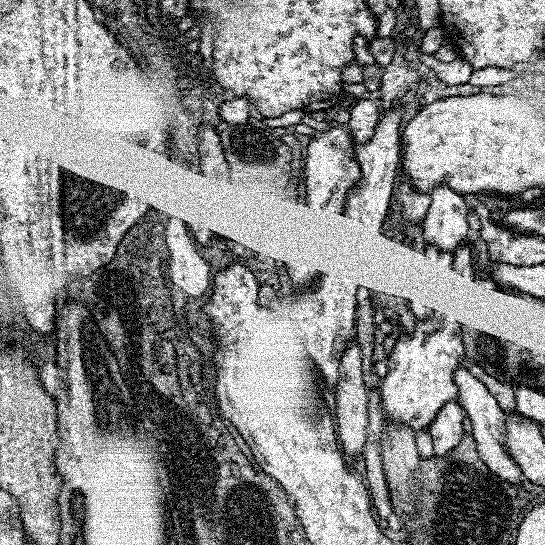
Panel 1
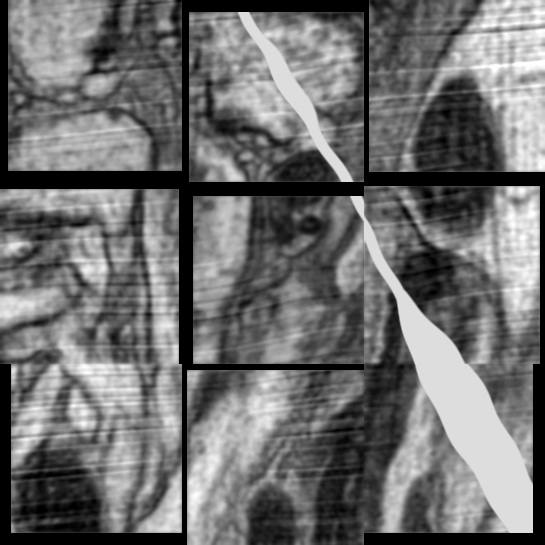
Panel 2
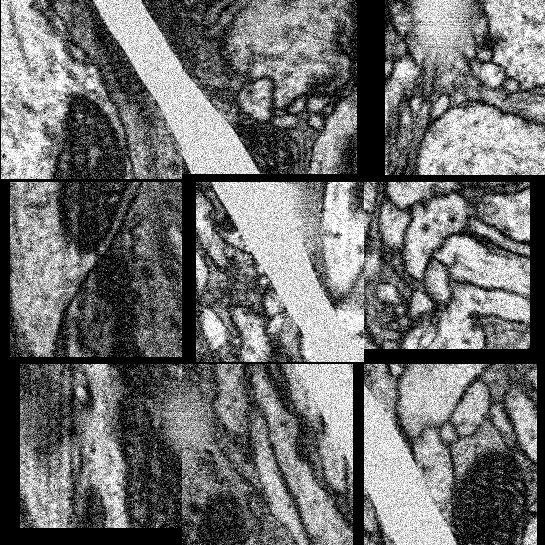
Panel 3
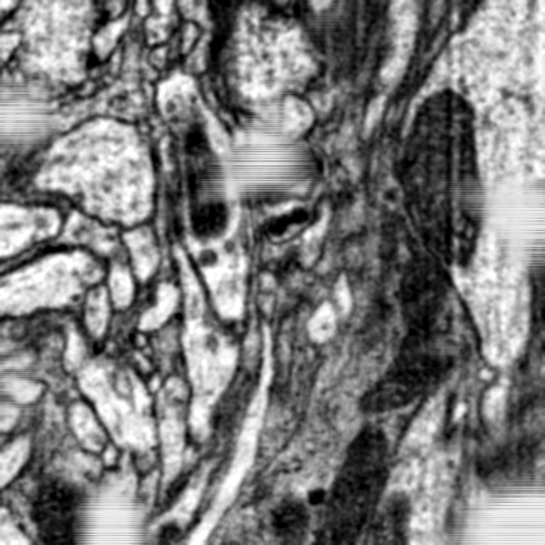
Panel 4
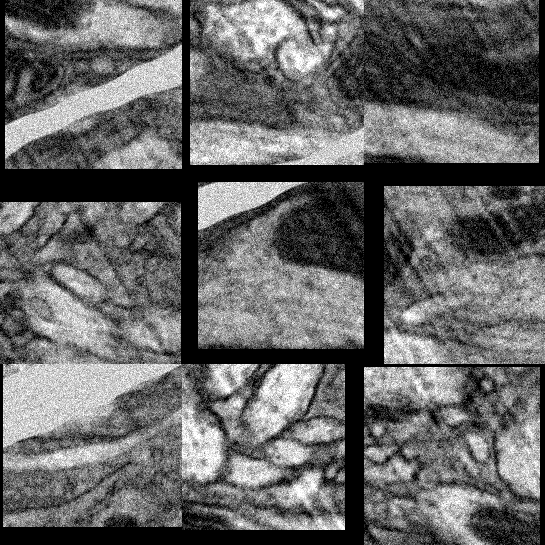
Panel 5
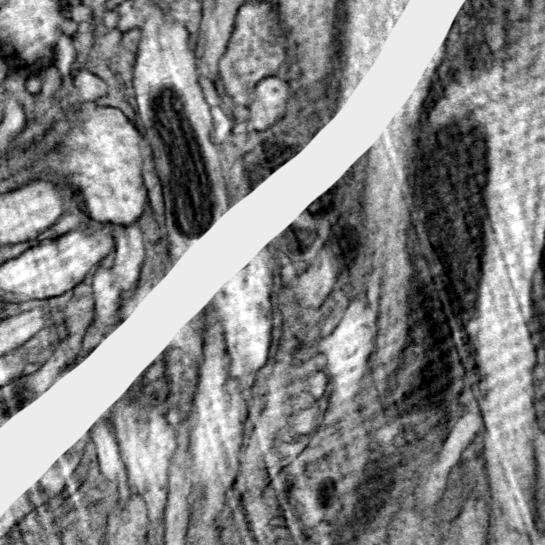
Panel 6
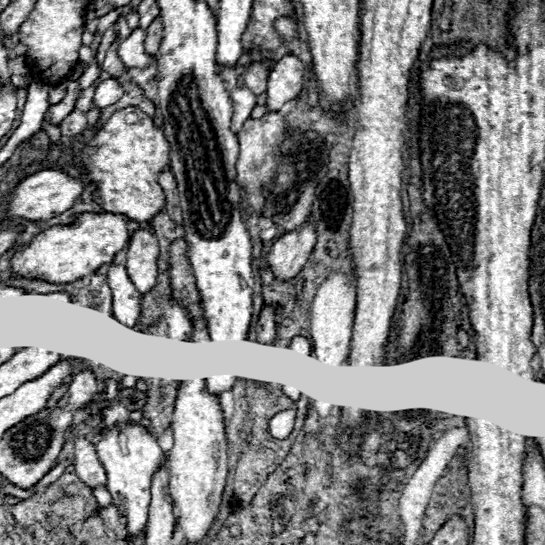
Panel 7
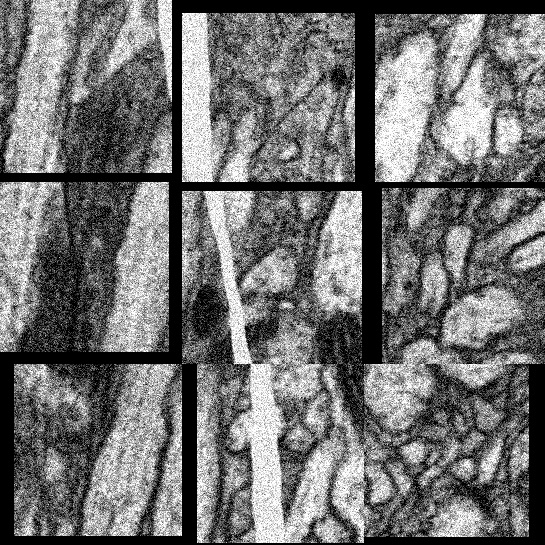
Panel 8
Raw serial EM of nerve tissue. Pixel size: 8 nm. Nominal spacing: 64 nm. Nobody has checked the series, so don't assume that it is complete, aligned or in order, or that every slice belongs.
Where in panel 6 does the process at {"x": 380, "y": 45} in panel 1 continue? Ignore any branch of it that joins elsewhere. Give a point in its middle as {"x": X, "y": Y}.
{"x": 130, "y": 41}

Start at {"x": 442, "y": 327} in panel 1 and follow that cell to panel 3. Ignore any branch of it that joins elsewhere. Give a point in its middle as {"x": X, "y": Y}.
{"x": 439, "y": 369}

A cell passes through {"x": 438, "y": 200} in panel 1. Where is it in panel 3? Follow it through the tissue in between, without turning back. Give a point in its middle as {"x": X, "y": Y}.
{"x": 431, "y": 225}

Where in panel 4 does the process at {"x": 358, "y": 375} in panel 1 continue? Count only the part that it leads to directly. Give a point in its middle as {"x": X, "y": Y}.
{"x": 170, "y": 405}

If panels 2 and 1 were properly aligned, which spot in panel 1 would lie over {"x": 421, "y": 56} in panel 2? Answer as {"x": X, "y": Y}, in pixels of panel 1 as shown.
{"x": 152, "y": 60}

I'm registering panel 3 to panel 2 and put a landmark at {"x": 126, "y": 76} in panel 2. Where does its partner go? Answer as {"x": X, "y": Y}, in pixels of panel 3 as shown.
{"x": 461, "y": 67}

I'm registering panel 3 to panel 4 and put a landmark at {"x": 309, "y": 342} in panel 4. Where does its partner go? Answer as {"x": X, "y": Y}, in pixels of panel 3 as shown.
{"x": 231, "y": 351}

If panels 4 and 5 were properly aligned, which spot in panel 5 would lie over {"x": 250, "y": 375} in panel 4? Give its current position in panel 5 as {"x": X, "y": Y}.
{"x": 24, "y": 452}

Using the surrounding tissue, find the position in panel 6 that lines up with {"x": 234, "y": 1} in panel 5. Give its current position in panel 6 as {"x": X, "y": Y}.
{"x": 231, "y": 31}

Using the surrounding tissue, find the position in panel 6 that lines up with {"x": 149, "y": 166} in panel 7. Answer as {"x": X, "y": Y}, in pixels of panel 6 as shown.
{"x": 134, "y": 170}

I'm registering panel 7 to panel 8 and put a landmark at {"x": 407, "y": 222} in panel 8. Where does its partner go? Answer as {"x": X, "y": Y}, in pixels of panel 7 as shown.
{"x": 183, "y": 325}

